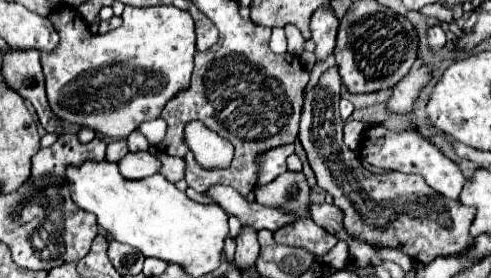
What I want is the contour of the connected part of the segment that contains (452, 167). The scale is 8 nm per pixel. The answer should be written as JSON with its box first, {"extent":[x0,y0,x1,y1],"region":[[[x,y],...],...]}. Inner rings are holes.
{"extent":[359,127,465,199],"region":[[[387,127],[367,129],[367,133],[361,139],[359,153],[361,153],[361,159],[365,163],[371,163],[375,167],[423,175],[427,185],[431,185],[437,193],[445,195],[447,199],[459,199],[459,193],[463,189],[463,183],[465,183],[465,177],[461,175],[459,167],[451,159],[447,159],[435,145],[431,145],[429,141],[419,137],[409,127],[403,127],[401,131],[391,131]]]}

